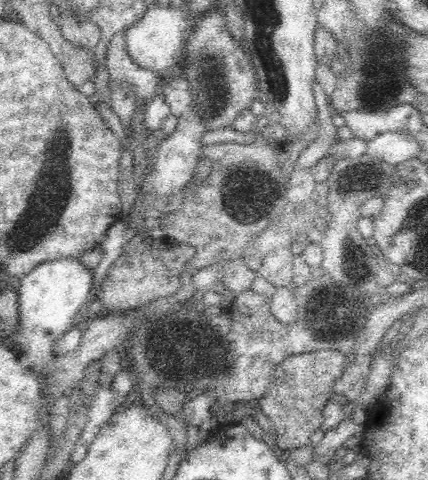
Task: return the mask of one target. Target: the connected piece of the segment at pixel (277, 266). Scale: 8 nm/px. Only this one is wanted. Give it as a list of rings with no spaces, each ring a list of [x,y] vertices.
[[[274,250],[274,254],[268,253],[258,269],[257,276],[262,277],[274,286],[294,286],[292,284],[292,264],[294,256],[288,250]]]

